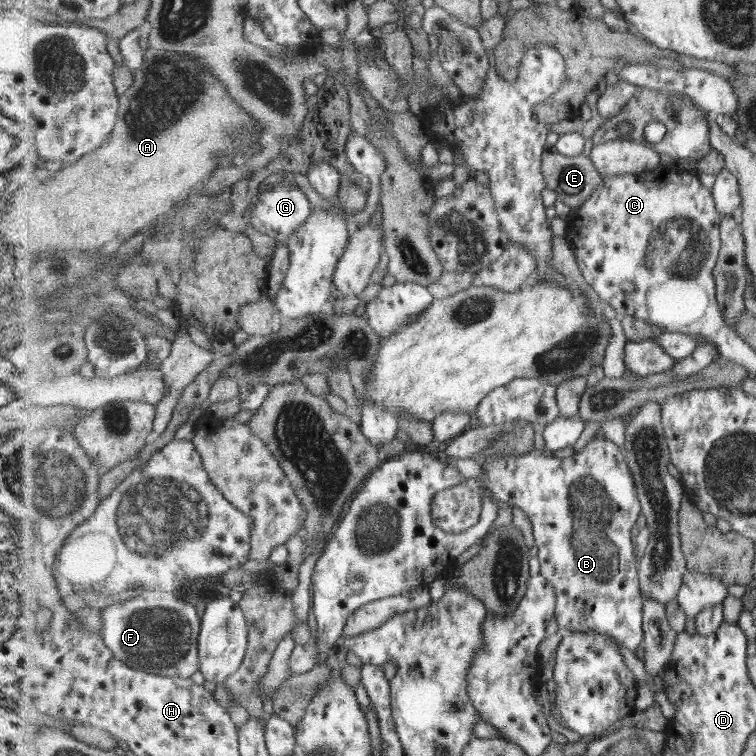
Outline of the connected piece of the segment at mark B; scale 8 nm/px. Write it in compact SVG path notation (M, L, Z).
M598 437L574 455L557 458L547 448L532 449L522 455L498 454L488 463L482 462L484 479L471 478L439 492L432 504L432 518L444 531L459 533L469 530L481 520L483 496L491 496L501 505L516 505L532 523L538 548L540 574L557 592L555 620L562 632L588 632L610 635L632 651L644 647L644 598L639 579L639 566L633 552L631 530L642 514L638 486L624 446Z

